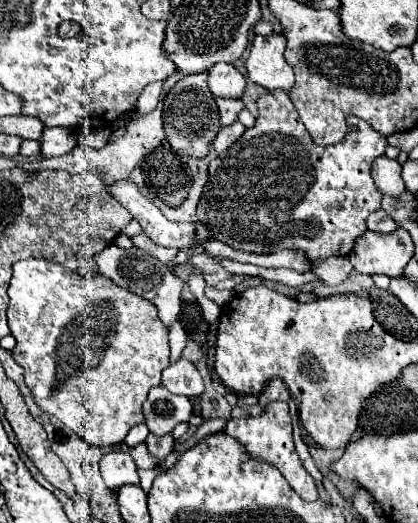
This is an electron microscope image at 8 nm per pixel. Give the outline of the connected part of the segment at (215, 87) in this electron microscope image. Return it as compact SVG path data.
M216 63L208 69L208 87L214 97L242 97L246 79L230 63Z

